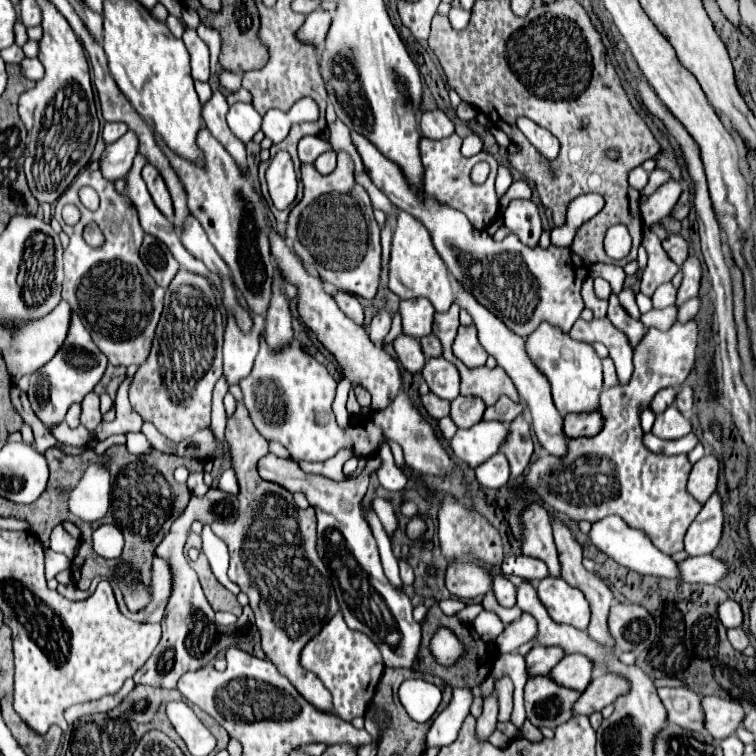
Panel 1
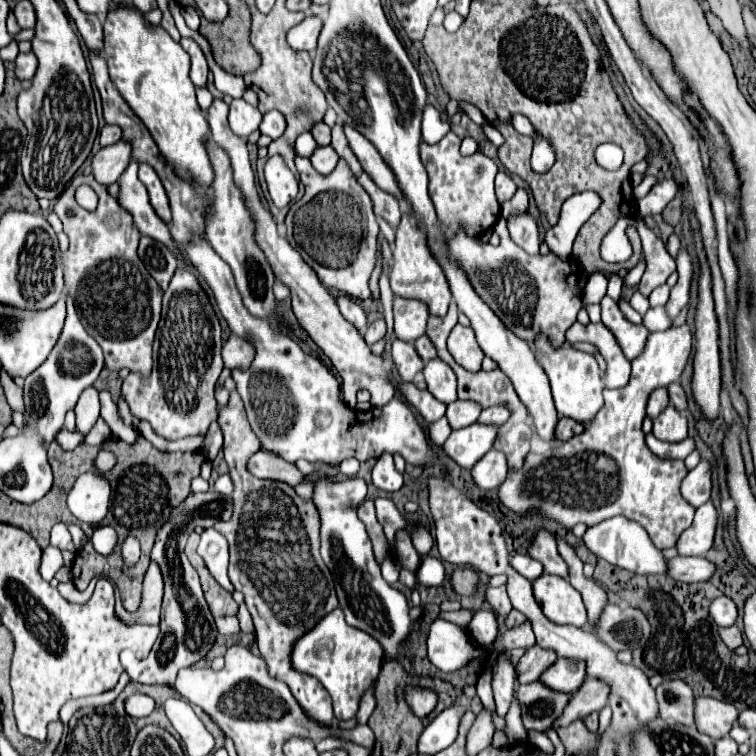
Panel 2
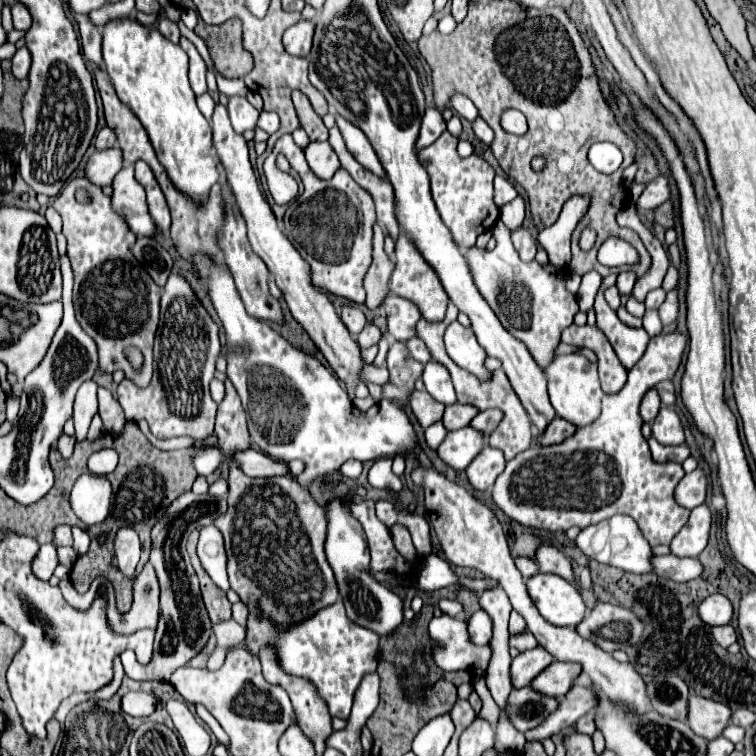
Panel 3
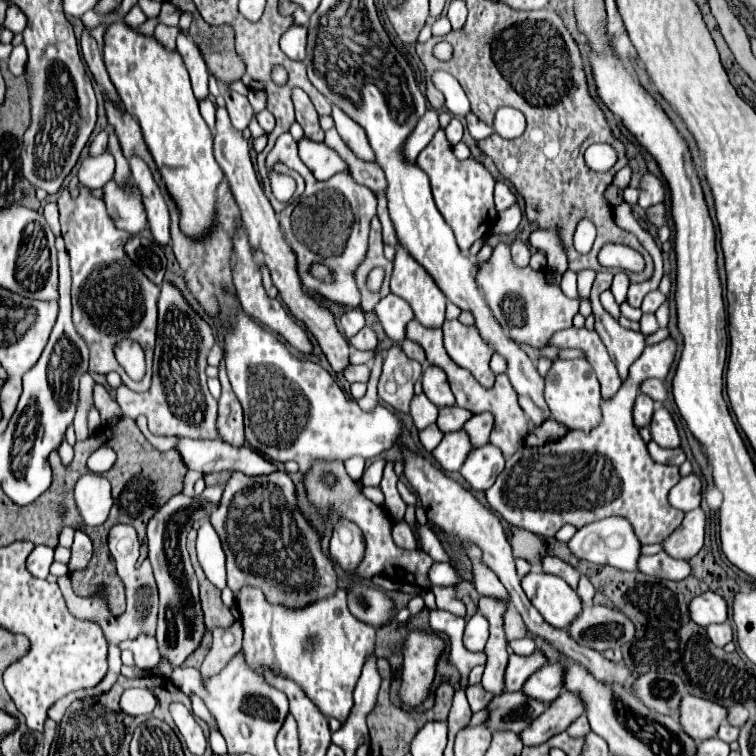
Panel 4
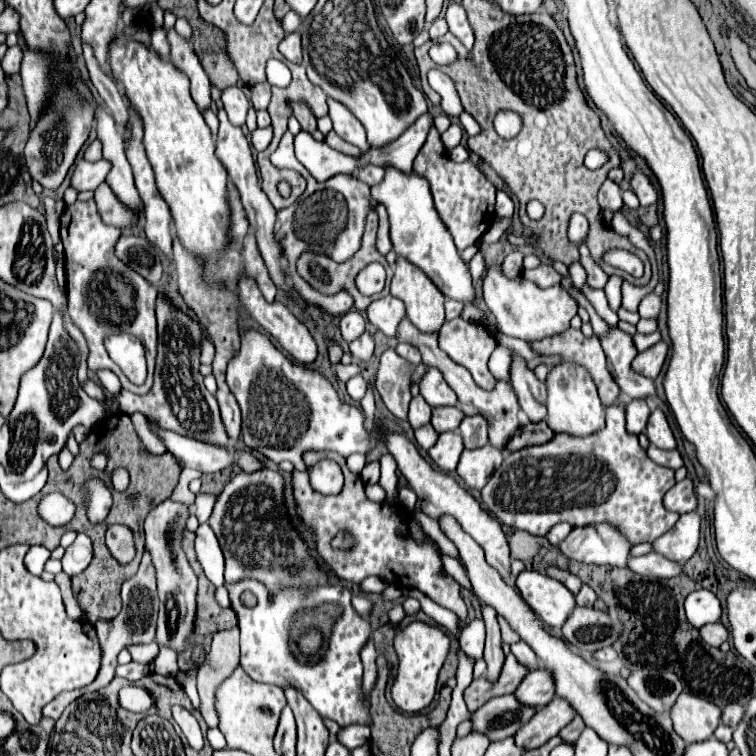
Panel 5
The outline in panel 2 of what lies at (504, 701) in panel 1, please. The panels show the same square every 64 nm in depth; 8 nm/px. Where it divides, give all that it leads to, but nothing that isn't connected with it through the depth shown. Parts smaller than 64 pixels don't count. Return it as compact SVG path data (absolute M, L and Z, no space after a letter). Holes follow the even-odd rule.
M500 658L500 664L494 672L492 688L494 688L494 700L496 700L496 714L504 718L510 708L512 692L514 692L514 670L512 670L512 664L504 658Z

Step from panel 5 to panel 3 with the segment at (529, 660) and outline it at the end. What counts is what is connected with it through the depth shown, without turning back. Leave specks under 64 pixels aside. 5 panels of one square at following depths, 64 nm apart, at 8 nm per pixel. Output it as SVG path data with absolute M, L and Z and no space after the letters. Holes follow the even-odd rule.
M524 630L524 632L520 632L518 636L516 636L516 634L512 634L512 636L510 636L510 646L516 646L520 652L524 652L524 650L536 648L538 644L536 644L536 638L532 636L532 632Z

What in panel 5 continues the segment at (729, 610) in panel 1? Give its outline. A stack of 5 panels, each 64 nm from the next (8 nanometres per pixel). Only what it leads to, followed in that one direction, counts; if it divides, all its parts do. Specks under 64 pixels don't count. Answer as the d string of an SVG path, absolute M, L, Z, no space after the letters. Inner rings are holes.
M696 590L692 592L686 602L686 618L692 626L702 628L704 624L718 622L722 618L722 604L710 590Z

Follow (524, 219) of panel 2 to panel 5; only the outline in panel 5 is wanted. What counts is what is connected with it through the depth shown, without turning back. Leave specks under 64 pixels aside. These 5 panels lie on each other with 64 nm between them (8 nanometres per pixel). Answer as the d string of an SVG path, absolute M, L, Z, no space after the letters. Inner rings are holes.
M512 250L502 262L502 270L506 272L506 276L518 276L524 270L524 254L518 250Z

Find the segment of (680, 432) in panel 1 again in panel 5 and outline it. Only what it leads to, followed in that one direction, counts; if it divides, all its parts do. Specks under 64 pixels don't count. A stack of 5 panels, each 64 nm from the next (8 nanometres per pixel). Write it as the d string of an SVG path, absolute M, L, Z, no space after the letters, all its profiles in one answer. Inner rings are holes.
M656 408L654 414L650 414L646 434L650 438L650 444L654 444L658 448L664 448L664 450L676 448L676 438L674 438L674 432L670 428L670 422L660 408Z

